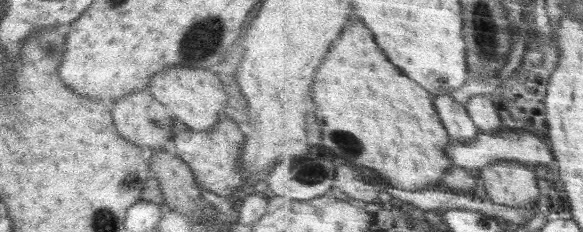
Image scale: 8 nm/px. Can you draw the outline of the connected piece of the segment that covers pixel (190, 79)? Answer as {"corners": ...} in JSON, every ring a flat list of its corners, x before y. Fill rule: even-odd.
{"corners":[[172,67,156,73,150,79,148,91,156,101,166,105,172,117,178,118,185,126,194,131,208,131,212,129,219,120,219,115,224,114,224,108,228,105,228,96,222,87,223,77,208,71,208,69,190,69,190,67]]}

